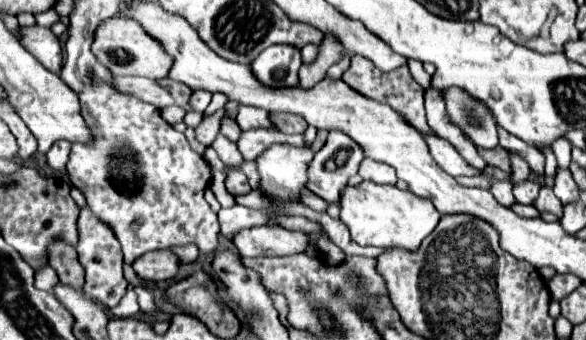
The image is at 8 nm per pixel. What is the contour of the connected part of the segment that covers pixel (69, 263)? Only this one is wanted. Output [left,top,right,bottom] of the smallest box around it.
[48,240,84,290]

